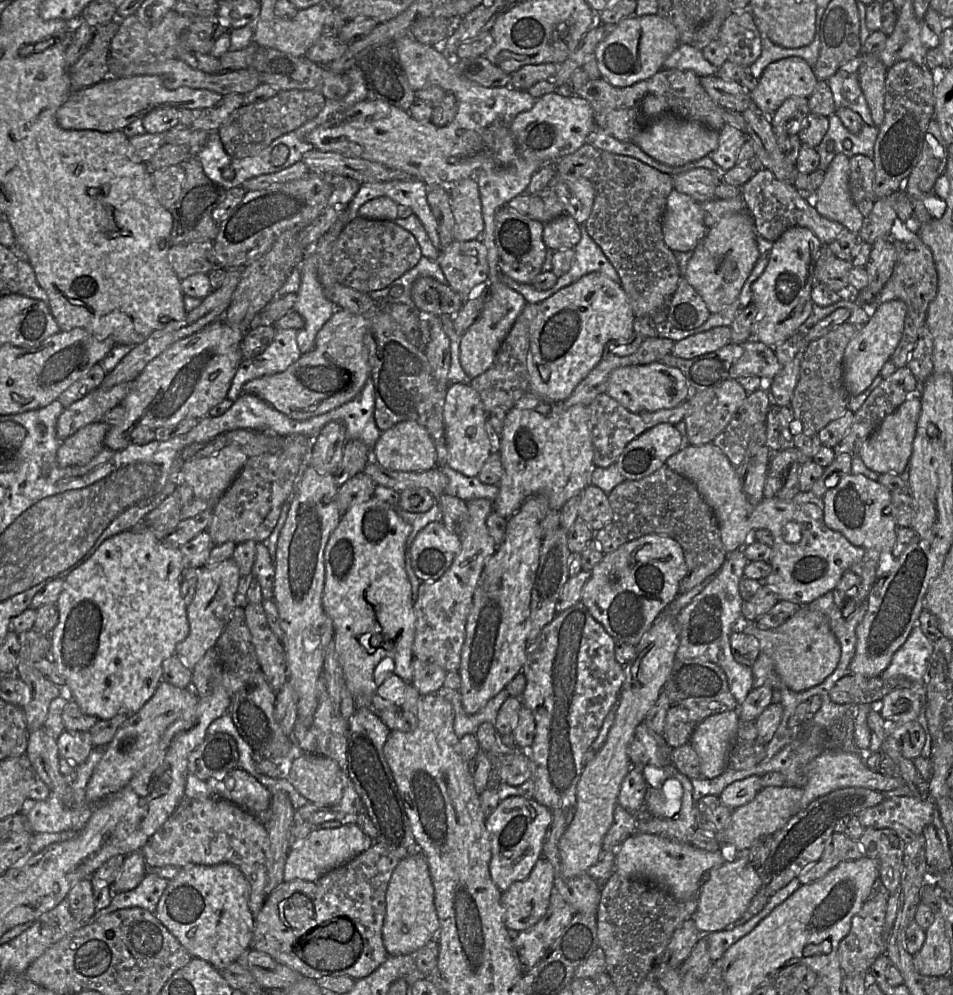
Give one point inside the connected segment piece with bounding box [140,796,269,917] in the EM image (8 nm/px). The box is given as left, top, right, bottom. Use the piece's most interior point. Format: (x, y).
(208, 831)

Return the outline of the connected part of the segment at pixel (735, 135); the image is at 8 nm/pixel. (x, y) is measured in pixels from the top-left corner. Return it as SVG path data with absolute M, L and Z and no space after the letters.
M725 123L724 127L719 132L717 149L707 156L710 156L720 168L720 172L726 172L736 165L738 152L746 140L746 133Z

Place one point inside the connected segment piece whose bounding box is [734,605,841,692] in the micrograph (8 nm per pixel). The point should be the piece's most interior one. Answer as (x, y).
(804, 650)

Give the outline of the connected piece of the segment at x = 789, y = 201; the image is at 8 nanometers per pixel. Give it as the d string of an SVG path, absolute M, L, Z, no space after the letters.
M760 167L752 178L741 186L741 196L746 211L753 217L756 235L775 242L787 229L795 226L805 227L814 232L822 244L828 245L836 240L846 228L839 222L830 220L816 210L812 199L791 183L778 180L766 168Z

